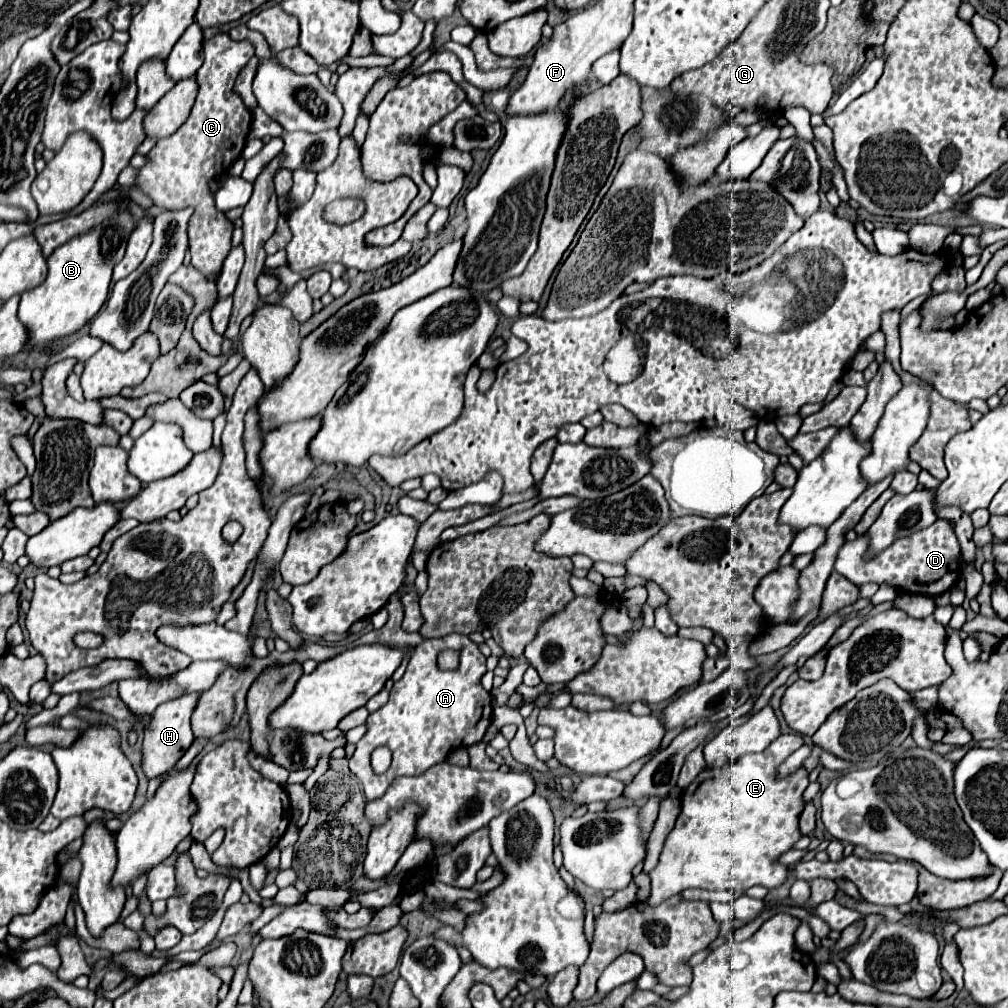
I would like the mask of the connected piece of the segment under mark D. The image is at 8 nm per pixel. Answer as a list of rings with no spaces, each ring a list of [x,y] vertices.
[[[937,519],[931,527],[895,541],[891,547],[885,549],[885,553],[879,553],[867,563],[863,561],[865,551],[867,551],[865,537],[857,537],[855,541],[845,543],[837,555],[835,571],[845,575],[855,585],[863,585],[869,581],[875,581],[879,585],[891,583],[901,593],[923,593],[931,597],[951,589],[961,575],[961,565],[959,565],[961,547],[957,543],[951,523],[945,519]]]

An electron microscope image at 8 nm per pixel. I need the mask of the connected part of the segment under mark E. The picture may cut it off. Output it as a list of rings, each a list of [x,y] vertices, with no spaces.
[[[799,733],[779,735],[765,751],[749,753],[739,757],[735,763],[721,769],[703,769],[697,779],[683,789],[681,795],[681,813],[673,831],[669,833],[663,853],[659,857],[659,865],[649,873],[651,877],[651,893],[643,901],[647,905],[659,905],[673,895],[679,895],[687,887],[699,889],[729,889],[743,895],[753,885],[763,885],[767,889],[781,887],[787,881],[789,869],[779,861],[779,857],[793,849],[793,845],[801,839],[799,815],[803,813],[803,793],[809,785],[809,773],[805,767],[795,769],[787,777],[777,775],[777,767],[803,745],[803,737]]]

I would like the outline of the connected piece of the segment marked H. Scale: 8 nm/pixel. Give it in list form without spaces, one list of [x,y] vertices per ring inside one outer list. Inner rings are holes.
[[[187,693],[177,699],[171,699],[163,705],[159,705],[153,713],[149,729],[145,729],[145,741],[143,741],[143,771],[149,779],[169,771],[179,757],[191,747],[193,743],[193,731],[191,731],[191,715],[199,701],[201,693]]]

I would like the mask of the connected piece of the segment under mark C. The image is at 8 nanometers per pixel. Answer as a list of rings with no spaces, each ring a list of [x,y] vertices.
[[[217,33],[203,43],[203,65],[197,71],[199,93],[189,119],[165,139],[159,139],[147,155],[147,163],[137,171],[135,189],[143,191],[161,209],[193,207],[189,219],[191,263],[201,275],[217,275],[231,249],[233,223],[215,207],[209,183],[231,169],[241,155],[251,131],[251,111],[235,91],[235,79],[255,55],[249,41],[233,41],[227,33]]]

